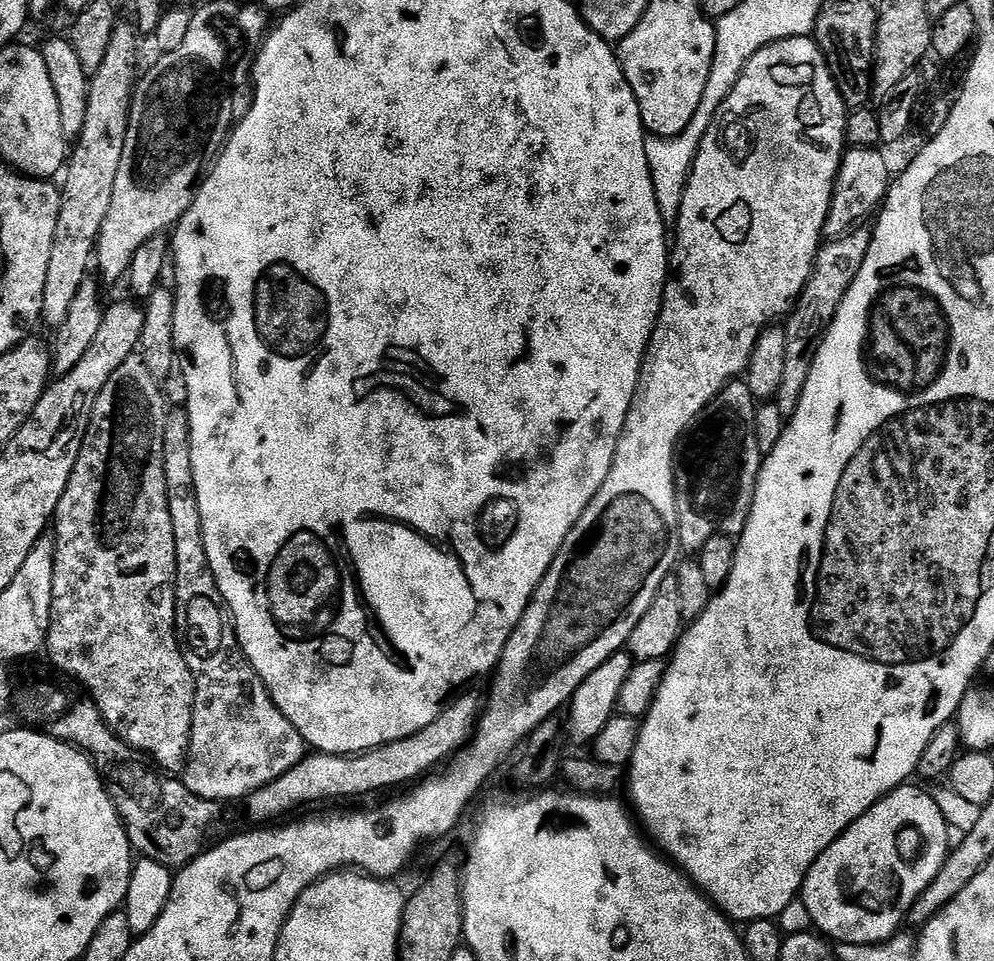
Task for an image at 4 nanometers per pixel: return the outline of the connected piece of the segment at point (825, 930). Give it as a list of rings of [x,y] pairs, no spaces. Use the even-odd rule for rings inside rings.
[[[912,782],[902,784],[890,794],[886,794],[874,806],[870,806],[870,810],[866,810],[866,814],[862,814],[862,818],[855,820],[831,846],[816,859],[814,866],[810,866],[802,889],[802,904],[804,900],[804,908],[808,911],[809,918],[816,923],[816,925],[814,925],[815,931],[823,934],[829,941],[839,942],[840,944],[883,944],[885,940],[892,939],[893,936],[901,931],[900,923],[903,925],[905,921],[907,921],[908,912],[914,906],[918,894],[922,894],[922,890],[926,890],[926,886],[930,886],[930,882],[934,882],[934,874],[938,874],[938,870],[942,870],[944,859],[948,857],[950,851],[950,843],[948,844],[950,829],[946,818],[942,814],[942,810],[938,810],[938,802],[936,801],[935,795],[933,795],[931,791],[923,792],[922,789],[915,788],[914,785],[915,783]]]

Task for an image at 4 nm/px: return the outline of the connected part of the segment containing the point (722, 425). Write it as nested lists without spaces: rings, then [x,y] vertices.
[[[740,378],[730,380],[676,445],[678,538],[685,553],[700,553],[715,536],[739,538],[744,533],[762,463],[758,434],[754,434],[757,407],[747,383]]]

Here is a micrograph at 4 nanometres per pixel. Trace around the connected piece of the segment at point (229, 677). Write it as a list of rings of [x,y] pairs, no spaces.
[[[228,630],[226,652],[194,656],[188,663],[196,679],[192,745],[184,766],[184,785],[204,800],[243,801],[254,790],[282,778],[304,759],[306,745],[298,730],[278,710],[262,678],[244,657],[236,630]]]

